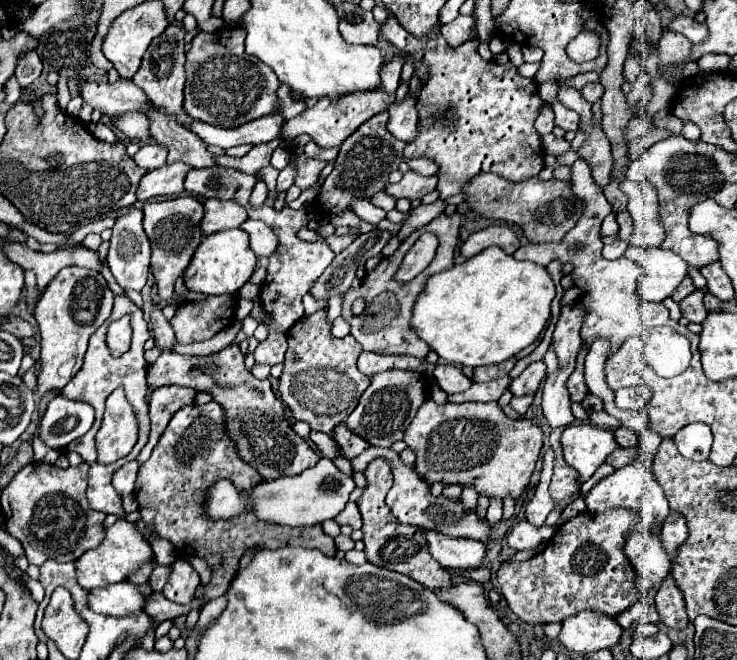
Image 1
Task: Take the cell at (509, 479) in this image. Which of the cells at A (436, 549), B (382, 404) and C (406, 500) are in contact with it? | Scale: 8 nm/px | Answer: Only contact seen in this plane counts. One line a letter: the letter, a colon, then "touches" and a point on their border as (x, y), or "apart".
A: apart
B: touches (412, 419)
C: touches (420, 477)

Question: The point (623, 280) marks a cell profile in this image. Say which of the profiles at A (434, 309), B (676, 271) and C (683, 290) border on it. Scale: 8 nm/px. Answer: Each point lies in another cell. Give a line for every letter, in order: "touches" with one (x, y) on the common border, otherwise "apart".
A: touches (528, 260)
B: touches (640, 277)
C: apart

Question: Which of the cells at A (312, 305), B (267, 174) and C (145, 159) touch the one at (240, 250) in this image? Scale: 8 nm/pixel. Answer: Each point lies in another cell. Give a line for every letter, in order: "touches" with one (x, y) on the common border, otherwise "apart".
A: apart
B: apart
C: apart

